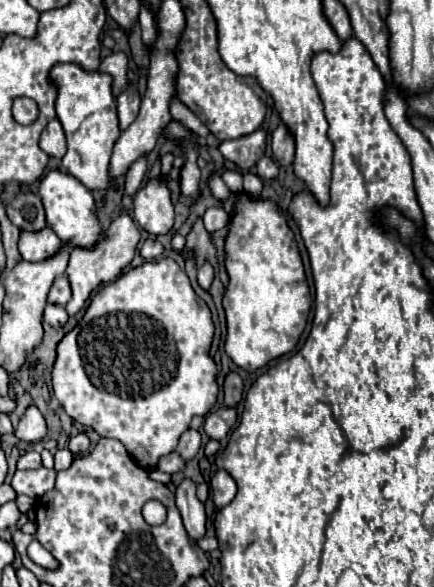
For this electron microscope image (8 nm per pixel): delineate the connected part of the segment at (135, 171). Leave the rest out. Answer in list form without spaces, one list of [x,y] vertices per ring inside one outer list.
[[[146,156],[140,158],[140,160],[128,170],[128,174],[126,174],[126,178],[124,178],[124,188],[122,188],[124,196],[136,194],[136,190],[140,188],[140,182],[142,182],[142,178],[144,178],[144,172],[146,172]]]

